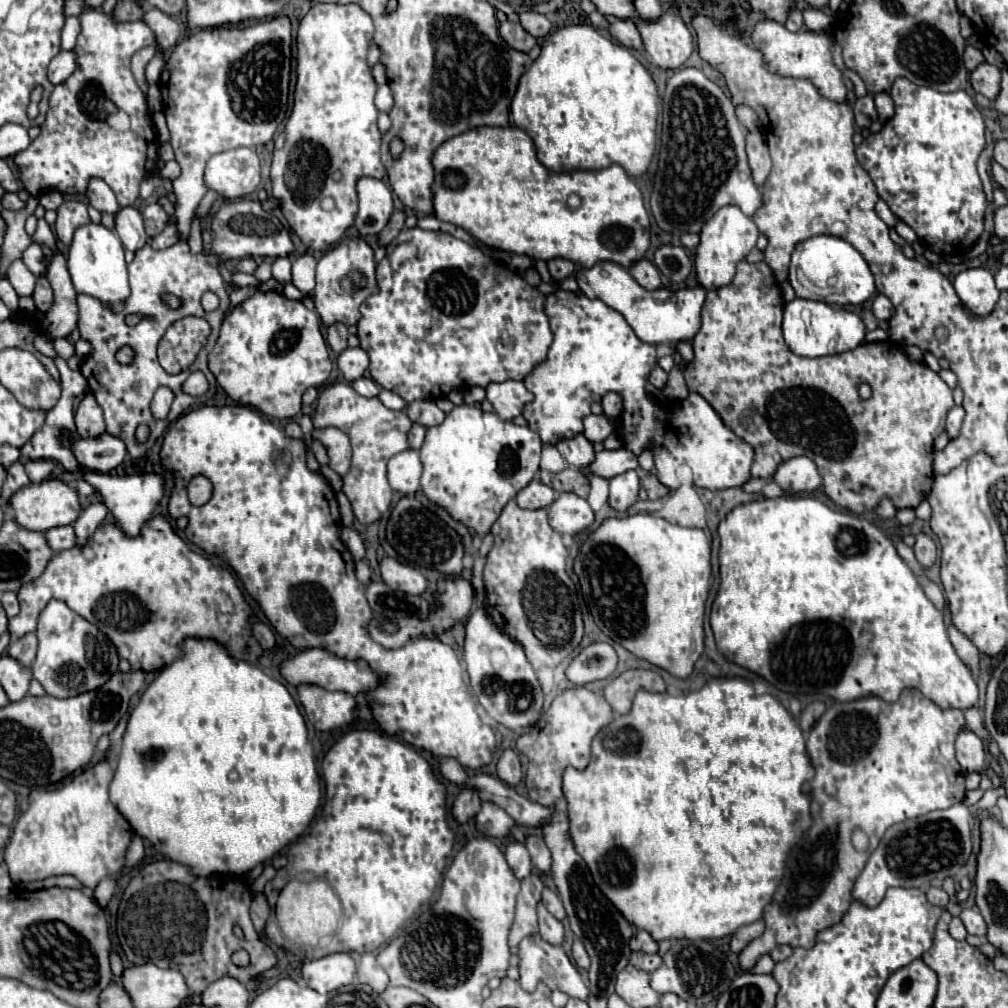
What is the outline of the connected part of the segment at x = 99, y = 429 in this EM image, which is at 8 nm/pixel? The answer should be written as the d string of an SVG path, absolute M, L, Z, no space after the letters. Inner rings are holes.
M87 394L77 412L75 412L75 424L77 424L77 436L79 438L97 438L105 432L103 412L101 406L95 402L93 394Z

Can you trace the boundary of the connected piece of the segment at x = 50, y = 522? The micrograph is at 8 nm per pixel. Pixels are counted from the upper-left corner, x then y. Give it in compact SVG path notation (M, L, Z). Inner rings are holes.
M49 478L35 484L29 484L21 490L17 490L17 494L13 494L13 498L9 500L9 506L15 510L15 522L21 524L27 530L51 530L57 526L67 526L73 524L79 514L81 514L81 502L79 502L79 494L75 488L67 486L65 482L57 480L57 478Z

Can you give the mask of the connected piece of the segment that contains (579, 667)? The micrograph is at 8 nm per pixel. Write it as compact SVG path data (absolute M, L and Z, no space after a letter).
M597 642L587 646L567 668L567 678L579 686L609 678L615 672L617 654L611 644Z

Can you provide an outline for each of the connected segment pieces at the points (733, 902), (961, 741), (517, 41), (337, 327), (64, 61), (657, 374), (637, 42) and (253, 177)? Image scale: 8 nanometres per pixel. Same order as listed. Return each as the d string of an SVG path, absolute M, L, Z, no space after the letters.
M711 678L703 688L695 690L695 692L689 692L689 694L681 694L681 696L671 696L671 694L653 694L653 692L645 692L645 690L639 690L635 700L633 700L633 706L631 706L631 712L629 714L623 714L623 716L617 716L609 726L601 728L599 734L593 738L593 744L591 744L591 760L589 760L589 766L585 770L575 770L575 768L567 768L563 772L563 796L567 800L567 816L569 816L569 834L573 834L573 846L577 846L577 852L581 854L581 858L585 858L591 874L593 874L593 880L597 882L597 888L601 888L601 892L605 894L605 898L609 898L617 910L621 910L621 914L625 914L625 920L631 924L631 926L637 926L639 930L649 930L649 934L653 934L653 938L659 940L679 940L679 938L687 938L687 940L697 940L697 938L723 938L723 936L731 936L737 928L749 924L749 922L755 922L763 916L763 908L771 902L773 898L773 892L779 884L779 880L783 878L783 868L785 868L785 858L787 858L787 852L789 848L801 838L801 834L809 828L811 824L811 816L809 816L809 796L801 792L801 786L805 782L809 782L813 778L813 768L809 764L809 758L805 754L805 740L803 740L803 734L799 730L799 726L795 724L793 716L789 714L789 710L785 710L771 694L755 694L753 686L745 680L739 680L739 678Z
M963 728L955 740L957 762L965 774L977 772L985 776L985 746L983 740L969 728Z
M503 22L499 26L499 32L501 32L501 38L505 38L509 46L521 52L529 52L537 44L537 40L531 34L527 34L519 22Z
M333 324L327 328L327 344L331 346L333 352L343 352L347 348L347 326L345 324Z
M59 52L47 68L47 78L51 84L61 84L61 82L65 82L65 78L69 78L73 74L75 68L77 68L75 54L73 52Z
M653 366L651 374L649 374L649 382L651 382L655 388L663 388L663 384L667 382L667 372L665 372L661 366Z
M607 16L611 26L609 26L609 34L615 36L625 48L633 48L633 50L641 50L641 36L635 28L633 22L625 22L625 20L619 20L615 16Z
M235 148L215 154L205 166L205 186L225 200L251 194L259 186L259 158L255 150Z

